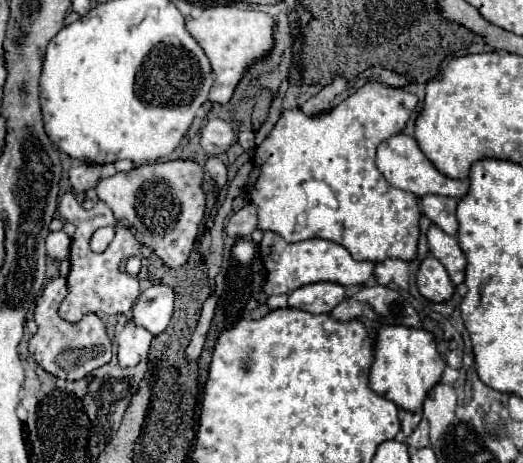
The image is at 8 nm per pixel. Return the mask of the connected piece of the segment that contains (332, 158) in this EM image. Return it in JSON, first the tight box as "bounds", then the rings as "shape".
{"bounds":[247,81,419,261],"shape":[[[369,81],[335,109],[321,115],[309,117],[301,109],[285,109],[271,135],[257,147],[253,171],[249,175],[247,191],[251,203],[259,207],[259,229],[273,231],[287,243],[313,237],[329,239],[343,245],[357,261],[413,261],[417,257],[419,243],[419,199],[385,181],[375,165],[375,153],[379,143],[405,131],[417,103],[417,95],[409,91]]]}

